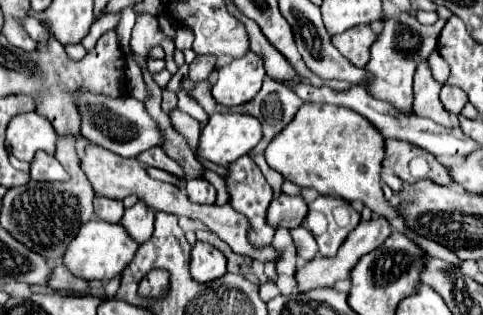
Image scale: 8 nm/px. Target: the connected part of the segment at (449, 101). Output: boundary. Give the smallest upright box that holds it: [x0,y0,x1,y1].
[439,84,467,114]

